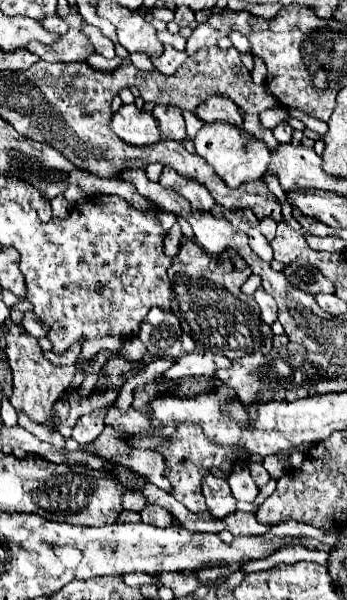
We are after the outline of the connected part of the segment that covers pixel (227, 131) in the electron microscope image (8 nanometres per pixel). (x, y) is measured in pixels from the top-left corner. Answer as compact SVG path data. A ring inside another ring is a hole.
M213 122L213 124L205 124L197 136L195 136L195 150L201 158L205 158L205 162L209 166L213 166L215 174L229 186L229 188L237 188L243 182L253 182L259 180L265 172L265 166L269 164L269 148L257 140L257 138L247 138L241 134L239 128L223 124L223 122ZM243 146L251 146L249 152L245 152Z

